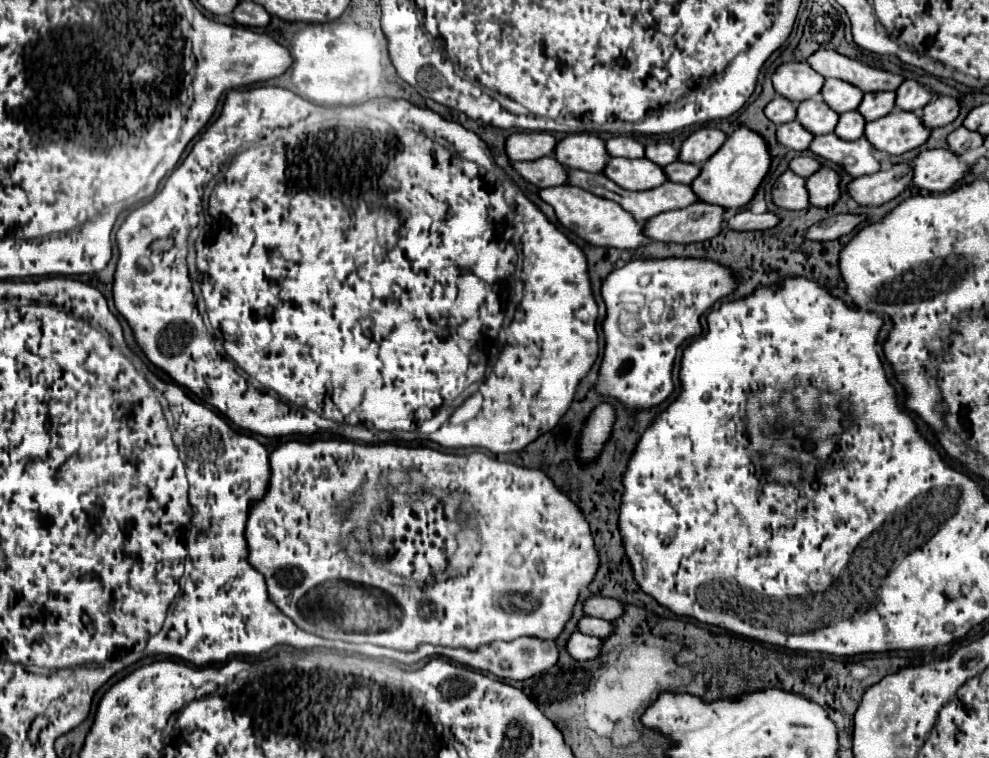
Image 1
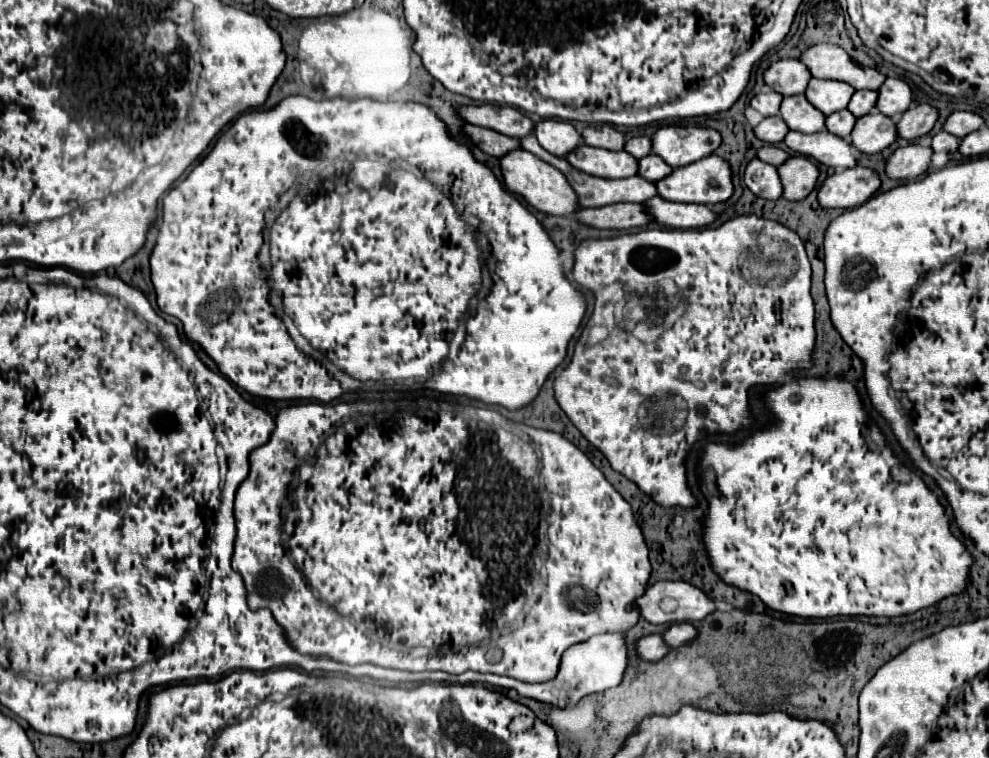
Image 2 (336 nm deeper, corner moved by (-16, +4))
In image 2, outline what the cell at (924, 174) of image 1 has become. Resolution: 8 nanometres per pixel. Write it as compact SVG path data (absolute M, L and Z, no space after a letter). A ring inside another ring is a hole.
M910 144L910 146L898 148L886 164L886 174L890 178L898 178L898 180L920 178L928 172L932 154L934 152L930 146L920 146L920 144Z

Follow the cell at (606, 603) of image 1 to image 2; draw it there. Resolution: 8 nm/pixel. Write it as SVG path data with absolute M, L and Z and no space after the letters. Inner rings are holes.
M656 582L636 598L642 618L652 624L696 622L714 612L714 602L698 588L686 582Z

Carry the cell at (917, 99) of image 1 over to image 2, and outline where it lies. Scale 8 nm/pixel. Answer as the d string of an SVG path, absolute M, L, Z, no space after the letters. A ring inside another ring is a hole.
M886 78L878 92L880 96L876 108L890 118L898 118L902 112L906 112L914 100L910 86L900 78Z

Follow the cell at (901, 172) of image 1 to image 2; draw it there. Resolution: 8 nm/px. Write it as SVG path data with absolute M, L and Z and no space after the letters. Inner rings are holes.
M862 166L848 168L848 170L842 170L842 172L836 172L836 174L832 174L832 176L828 176L824 180L824 186L818 190L818 202L824 208L844 208L844 210L850 210L850 208L856 208L856 206L868 202L880 190L880 184L882 184L880 176L874 170L862 168Z

